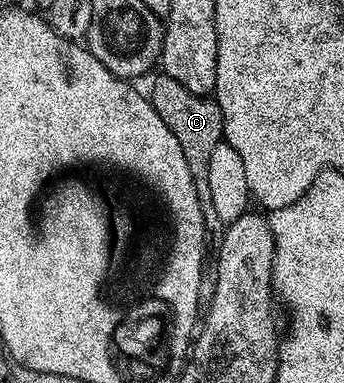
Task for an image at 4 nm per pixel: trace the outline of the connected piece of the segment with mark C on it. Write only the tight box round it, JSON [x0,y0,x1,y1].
[148,73,224,224]

